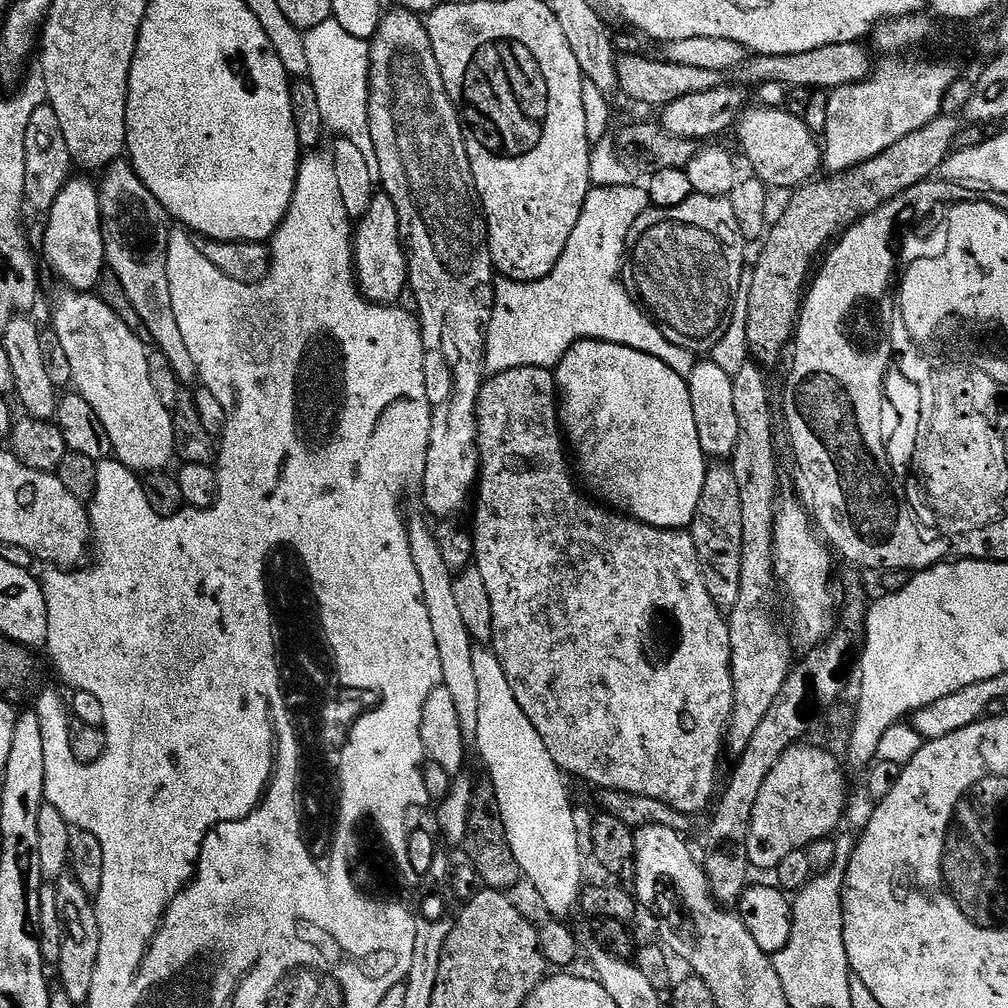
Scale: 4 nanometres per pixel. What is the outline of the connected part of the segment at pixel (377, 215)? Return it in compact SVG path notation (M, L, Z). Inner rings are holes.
M377 191L372 199L370 210L358 222L354 232L356 254L356 282L360 292L374 304L395 305L400 295L408 288L408 254L404 241L400 239L398 210L390 202L390 194Z

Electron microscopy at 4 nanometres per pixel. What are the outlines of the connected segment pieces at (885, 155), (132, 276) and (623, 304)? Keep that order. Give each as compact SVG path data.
M952 114L938 115L926 122L922 130L914 130L914 134L898 138L894 146L882 150L882 154L862 162L849 172L837 172L829 175L829 180L809 182L789 195L792 197L784 213L777 220L775 217L763 241L764 249L756 260L756 269L753 272L751 269L750 283L746 288L746 338L751 359L755 363L761 366L776 364L783 358L784 351L785 356L789 351L796 335L806 289L817 263L816 255L820 251L823 253L837 237L864 216L878 211L884 203L895 200L896 196L910 187L935 177L944 159L951 156L955 149L955 139L962 127L961 121L956 120L959 119Z
M127 159L115 160L103 169L100 190L100 219L104 225L104 258L107 267L118 276L126 288L130 305L138 312L152 335L151 343L159 352L166 354L174 374L178 374L181 385L195 381L198 369L190 354L178 318L174 318L174 302L170 302L170 278L166 274L168 257L168 233L170 217L162 202L146 190L142 178L132 169Z
M632 182L593 186L588 189L578 226L574 226L574 234L570 234L570 242L566 242L566 250L549 276L527 282L507 278L495 281L494 310L484 347L484 366L489 373L526 366L555 369L581 338L588 337L616 341L650 354L679 376L686 378L692 373L697 357L665 338L655 320L624 289L621 279L628 235L649 207L647 187L635 188Z

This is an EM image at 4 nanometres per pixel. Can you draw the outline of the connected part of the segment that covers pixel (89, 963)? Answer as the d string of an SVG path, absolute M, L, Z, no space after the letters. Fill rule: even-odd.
M65 874L55 881L56 912L64 923L64 932L68 937L60 948L59 987L70 998L73 1006L87 1005L90 990L94 986L94 970L98 966L98 946L100 945L100 927L96 917L93 897L71 875Z

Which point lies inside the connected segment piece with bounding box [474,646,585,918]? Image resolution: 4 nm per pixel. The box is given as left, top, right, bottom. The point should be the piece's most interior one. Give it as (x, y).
(533, 802)

